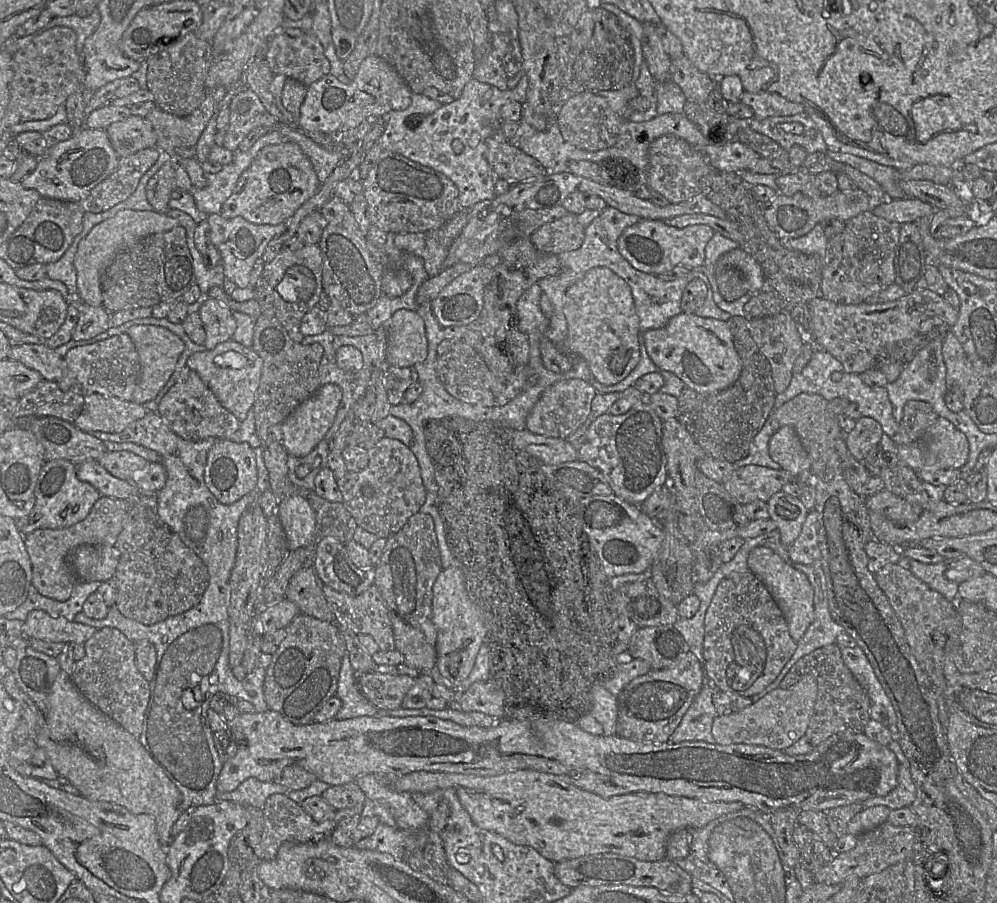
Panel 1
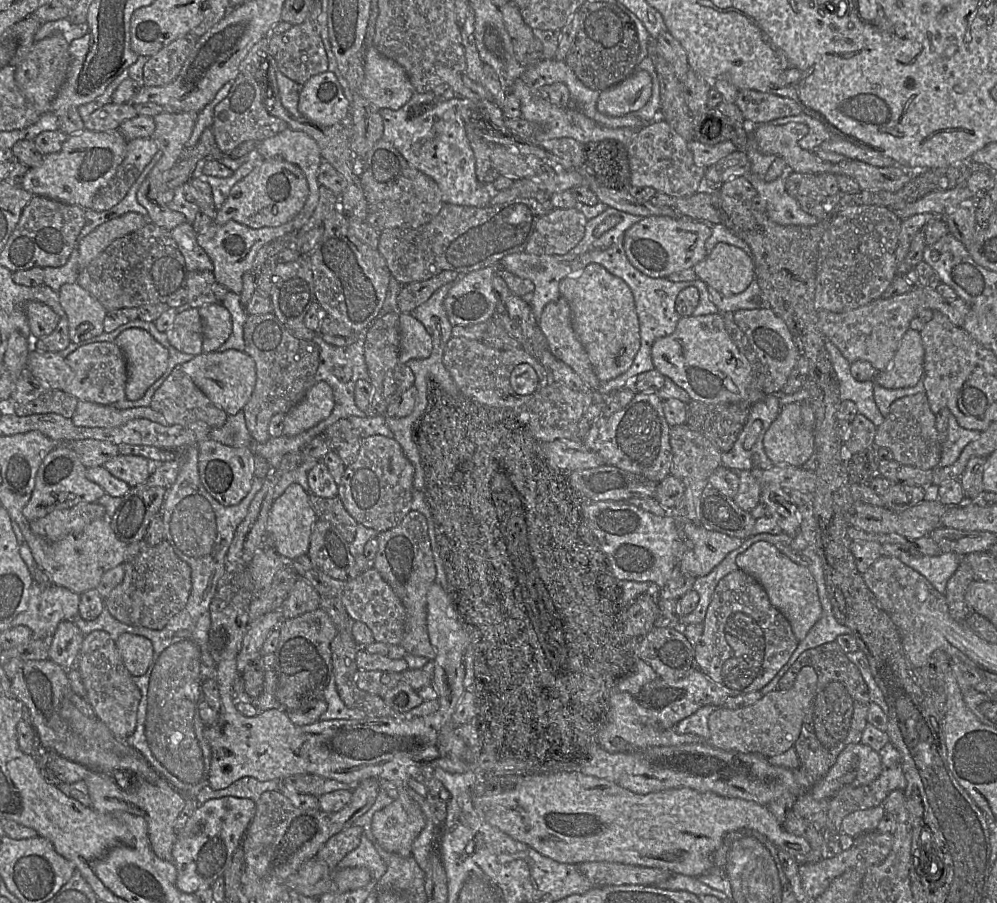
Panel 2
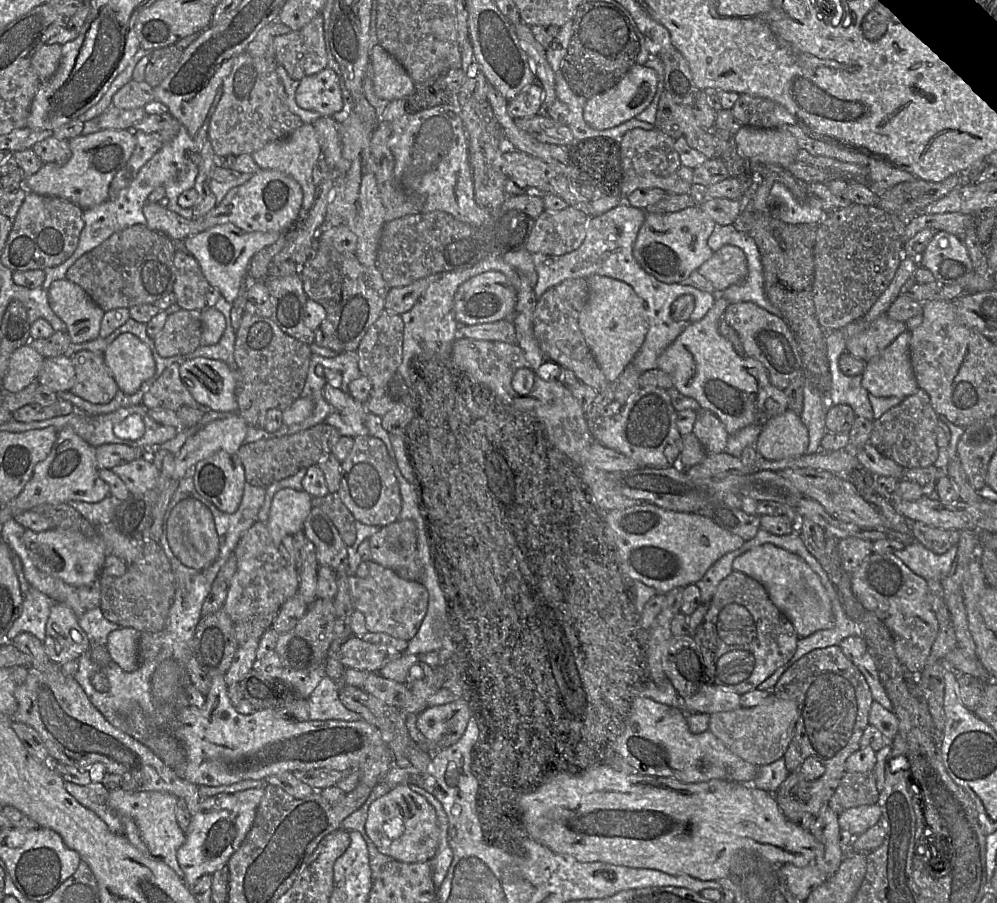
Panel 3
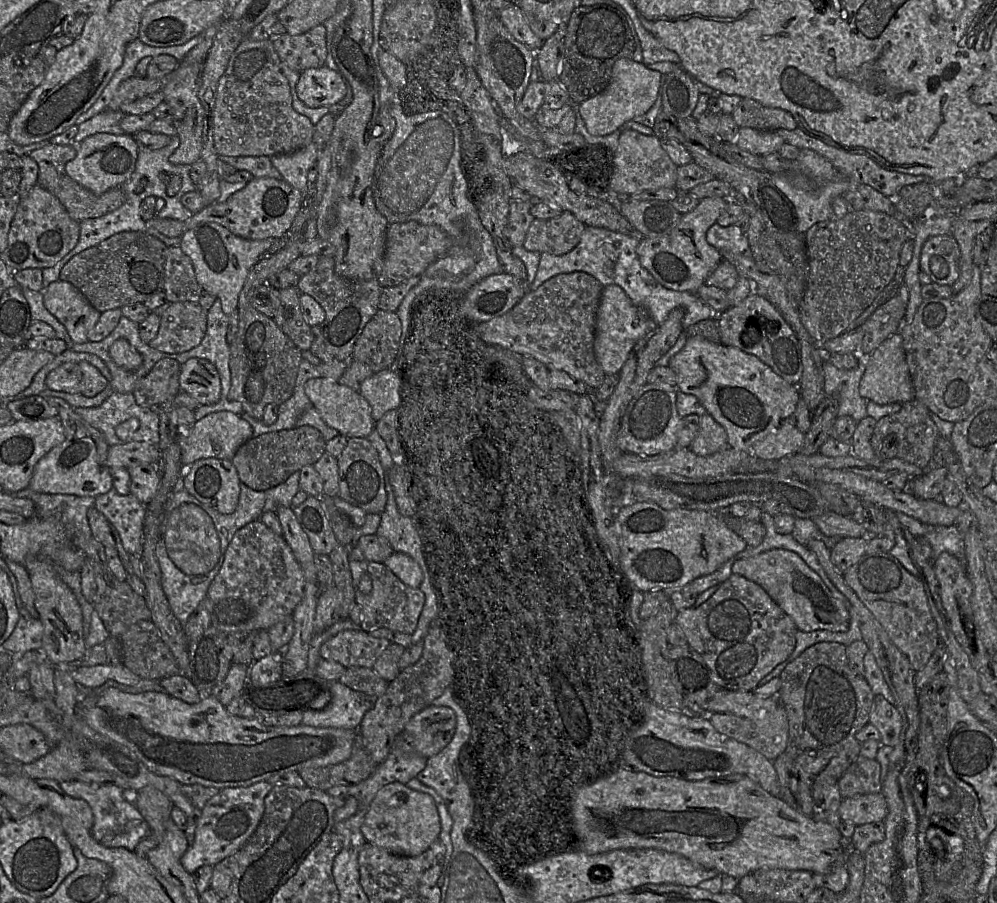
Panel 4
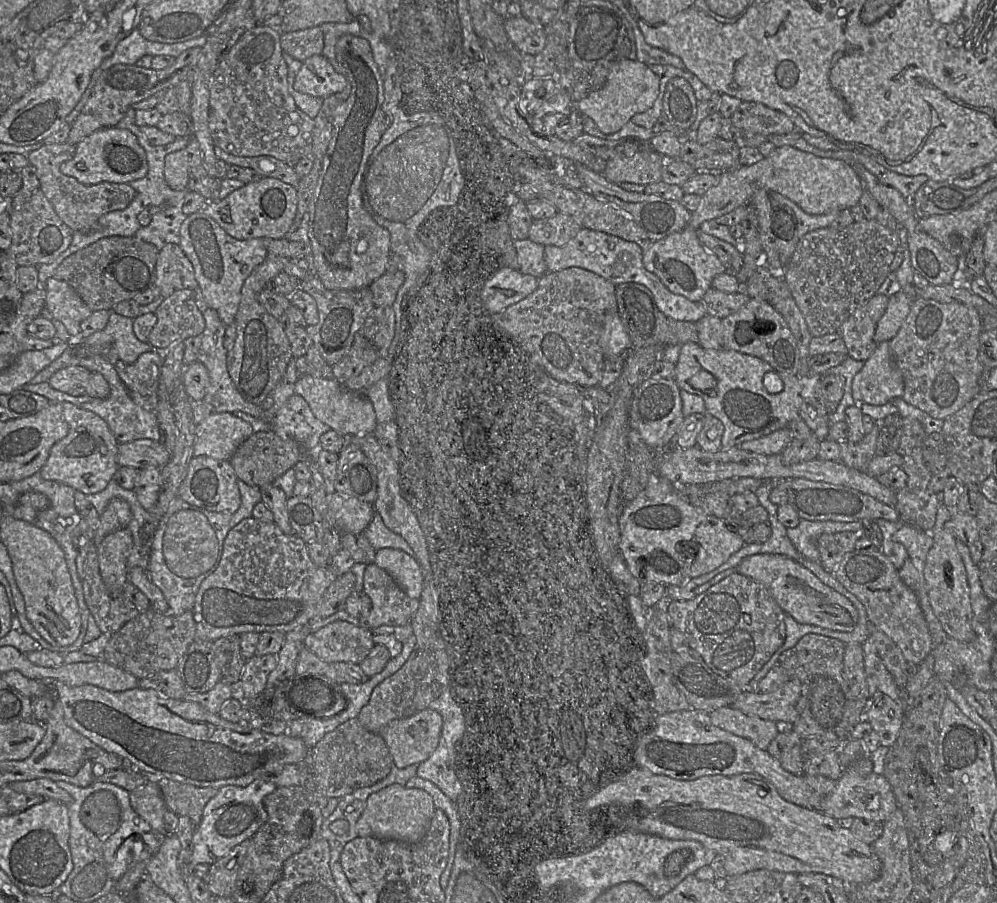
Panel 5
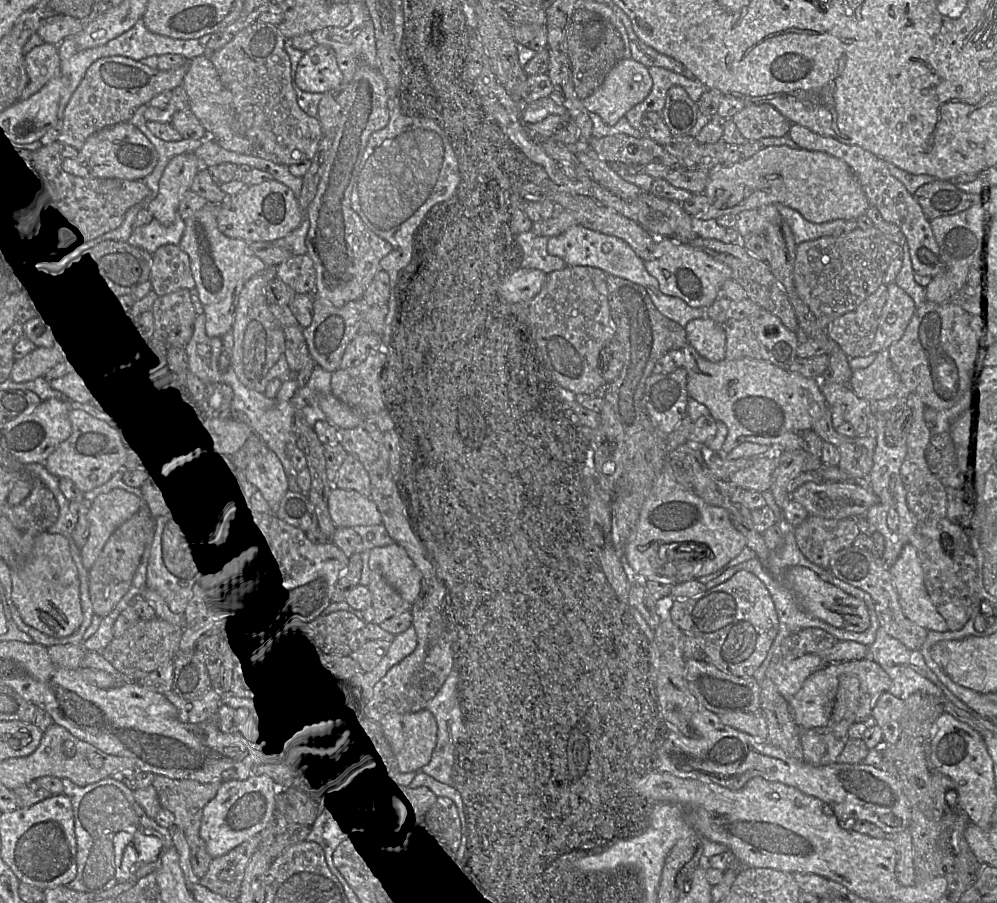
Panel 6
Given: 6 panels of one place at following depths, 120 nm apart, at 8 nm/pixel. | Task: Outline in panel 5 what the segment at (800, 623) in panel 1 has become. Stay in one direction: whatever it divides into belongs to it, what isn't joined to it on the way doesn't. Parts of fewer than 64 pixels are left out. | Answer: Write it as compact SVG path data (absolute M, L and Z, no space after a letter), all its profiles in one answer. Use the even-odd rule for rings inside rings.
M776 554L752 555L740 562L737 572L765 586L785 614L791 615L798 623L810 624L840 632L852 632L858 622L855 606L843 595L824 584L809 569L798 562Z

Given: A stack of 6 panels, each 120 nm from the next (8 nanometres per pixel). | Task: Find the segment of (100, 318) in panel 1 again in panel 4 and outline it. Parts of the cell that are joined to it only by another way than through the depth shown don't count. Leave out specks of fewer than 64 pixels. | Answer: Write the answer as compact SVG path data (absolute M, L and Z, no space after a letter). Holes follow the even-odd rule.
M54 281L48 287L43 288L43 300L46 309L65 326L72 343L89 341L89 334L95 328L101 313L87 301L74 285L67 281Z

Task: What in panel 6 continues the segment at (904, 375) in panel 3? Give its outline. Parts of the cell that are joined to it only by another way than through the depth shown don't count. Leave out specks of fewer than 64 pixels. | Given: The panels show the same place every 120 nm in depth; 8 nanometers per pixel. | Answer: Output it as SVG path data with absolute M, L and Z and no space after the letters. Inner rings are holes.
M889 351L878 352L868 367L853 370L846 385L858 398L867 401L883 400L895 395L900 379L892 368Z

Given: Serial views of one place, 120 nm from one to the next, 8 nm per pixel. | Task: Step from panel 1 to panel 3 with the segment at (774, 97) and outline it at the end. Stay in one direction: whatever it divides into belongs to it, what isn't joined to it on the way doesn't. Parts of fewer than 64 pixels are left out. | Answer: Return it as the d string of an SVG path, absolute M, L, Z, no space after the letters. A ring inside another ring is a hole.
M739 94L731 112L742 126L779 128L783 124L798 123L798 119L783 105L749 94Z

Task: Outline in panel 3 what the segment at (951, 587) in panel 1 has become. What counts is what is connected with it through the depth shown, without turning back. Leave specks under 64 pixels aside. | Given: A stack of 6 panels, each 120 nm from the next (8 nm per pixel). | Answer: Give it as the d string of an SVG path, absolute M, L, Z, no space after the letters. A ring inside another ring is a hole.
M917 540L904 549L893 552L915 574L925 580L935 581L942 581L948 576L957 553L958 546L955 545L946 553L938 555L925 548Z

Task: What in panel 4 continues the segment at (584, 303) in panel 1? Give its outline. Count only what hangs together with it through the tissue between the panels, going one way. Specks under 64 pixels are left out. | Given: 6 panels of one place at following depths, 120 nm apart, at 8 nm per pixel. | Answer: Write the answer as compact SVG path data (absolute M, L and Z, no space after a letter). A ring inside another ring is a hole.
M604 286L596 314L594 353L605 374L619 374L635 344L654 327L647 313L638 308L620 286Z

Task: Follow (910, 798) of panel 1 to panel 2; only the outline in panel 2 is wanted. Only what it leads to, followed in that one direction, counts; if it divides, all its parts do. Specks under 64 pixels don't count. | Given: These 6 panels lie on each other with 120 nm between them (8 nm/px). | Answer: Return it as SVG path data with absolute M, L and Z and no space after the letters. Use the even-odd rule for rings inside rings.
M891 742L880 751L882 761L881 774L869 785L877 806L894 790L904 791L907 781L901 766L901 756Z

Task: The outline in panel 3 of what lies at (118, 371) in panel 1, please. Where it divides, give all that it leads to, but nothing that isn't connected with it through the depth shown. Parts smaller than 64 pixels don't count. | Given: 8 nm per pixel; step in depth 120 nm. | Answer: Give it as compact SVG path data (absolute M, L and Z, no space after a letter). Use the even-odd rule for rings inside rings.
M83 350L71 360L76 373L71 393L92 403L106 404L113 400L119 387L103 355Z

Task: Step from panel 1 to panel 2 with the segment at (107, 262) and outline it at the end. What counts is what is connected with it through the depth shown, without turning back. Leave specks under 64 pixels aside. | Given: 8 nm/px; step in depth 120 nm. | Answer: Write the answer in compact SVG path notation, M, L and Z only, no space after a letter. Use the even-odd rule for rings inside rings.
M128 212L99 225L80 242L79 271L88 266L114 240L143 228L149 222L148 212L147 216Z

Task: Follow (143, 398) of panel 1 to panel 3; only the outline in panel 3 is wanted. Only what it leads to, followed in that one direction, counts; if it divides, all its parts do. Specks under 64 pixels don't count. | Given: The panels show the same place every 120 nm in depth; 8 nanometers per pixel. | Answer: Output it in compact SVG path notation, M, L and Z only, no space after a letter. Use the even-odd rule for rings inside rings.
M129 332L109 344L103 356L119 390L129 395L135 394L156 371L151 349Z

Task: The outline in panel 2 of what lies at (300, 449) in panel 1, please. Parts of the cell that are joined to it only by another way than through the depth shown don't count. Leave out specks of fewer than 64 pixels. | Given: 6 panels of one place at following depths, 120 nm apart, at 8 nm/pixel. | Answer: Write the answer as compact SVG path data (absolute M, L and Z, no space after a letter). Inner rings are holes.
M324 381L317 382L303 400L285 415L283 435L297 436L306 432L327 419L334 405L331 386Z

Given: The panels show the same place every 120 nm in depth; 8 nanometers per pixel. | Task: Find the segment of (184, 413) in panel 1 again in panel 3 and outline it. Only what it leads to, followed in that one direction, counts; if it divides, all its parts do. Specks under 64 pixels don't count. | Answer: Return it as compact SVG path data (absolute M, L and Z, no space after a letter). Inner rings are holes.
M173 363L163 371L143 396L144 407L178 410L183 406L189 406L211 410L198 403L187 389L181 378L180 368L181 364Z

